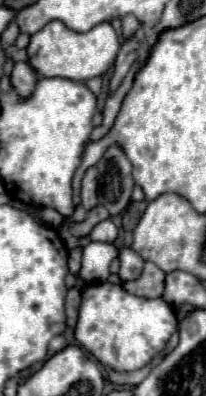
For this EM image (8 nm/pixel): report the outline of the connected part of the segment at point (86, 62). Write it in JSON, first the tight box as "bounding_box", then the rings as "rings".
{"bounding_box":[26,21,120,81],"rings":[[[50,21],[30,37],[30,45],[26,51],[28,63],[42,77],[66,77],[74,81],[88,81],[92,77],[104,75],[112,67],[118,49],[120,49],[118,35],[108,21],[92,27],[86,33],[72,31],[62,21]]]}

